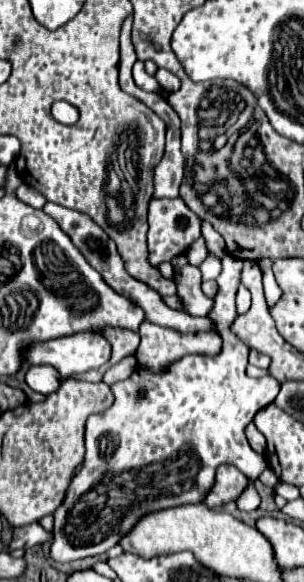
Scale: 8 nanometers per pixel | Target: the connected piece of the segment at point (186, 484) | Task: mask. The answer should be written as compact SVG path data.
M226 255L222 259L222 273L218 281L218 293L214 297L214 309L210 321L214 321L216 333L222 337L222 349L216 357L206 355L186 355L174 361L168 369L152 373L152 369L138 365L134 373L114 383L110 389L114 393L114 403L102 413L94 413L86 421L86 457L82 469L74 475L64 503L54 513L54 539L50 547L50 559L56 563L76 561L84 557L94 557L106 549L118 545L118 541L136 525L136 521L152 511L200 503L208 495L214 483L214 471L222 463L238 467L246 477L258 479L258 475L268 467L264 455L256 453L244 435L244 427L254 419L254 415L266 405L274 403L280 381L272 375L250 379L246 375L248 347L230 333L230 325L236 317L234 297L240 283L242 261Z

